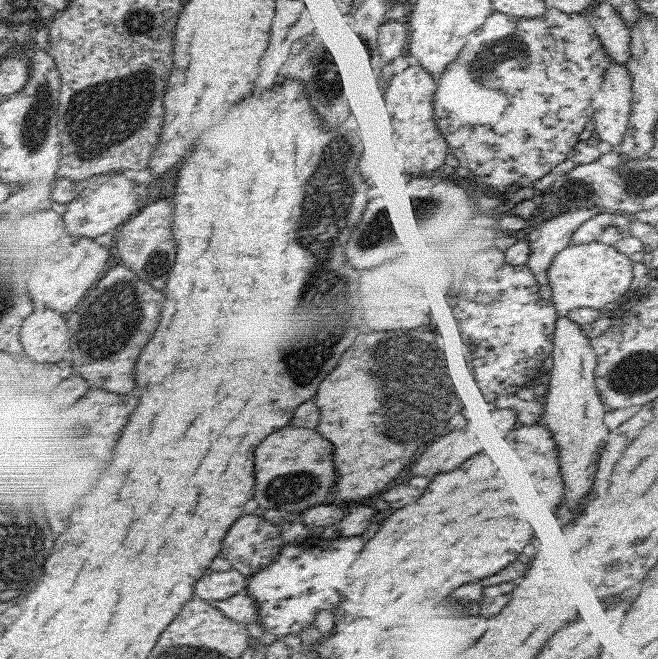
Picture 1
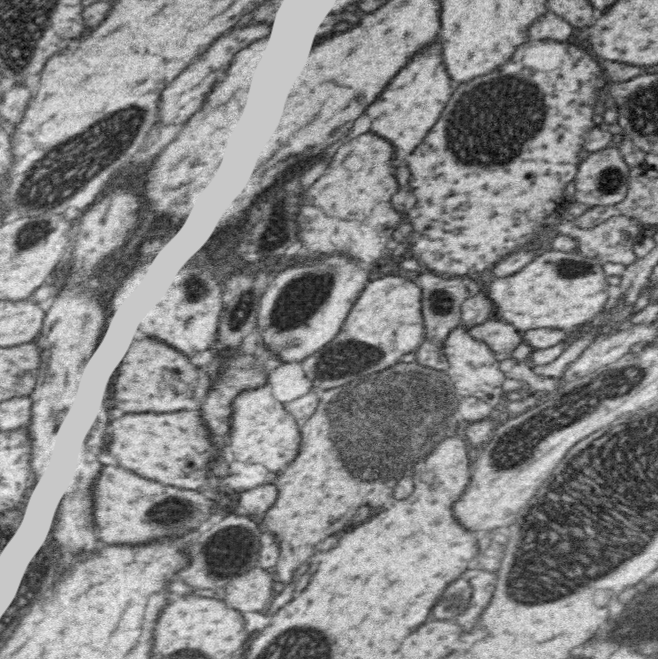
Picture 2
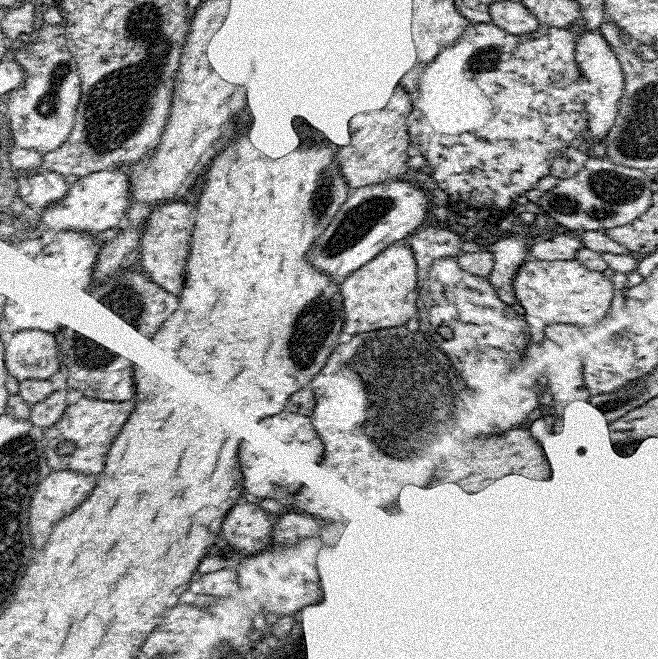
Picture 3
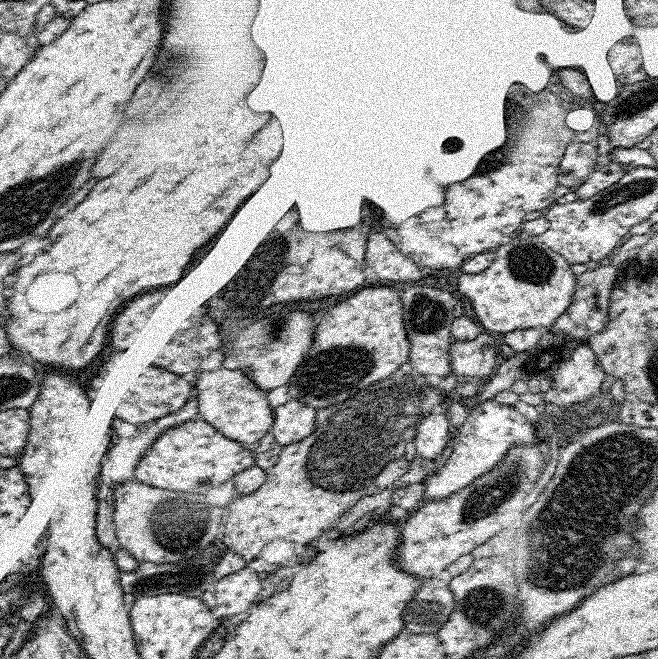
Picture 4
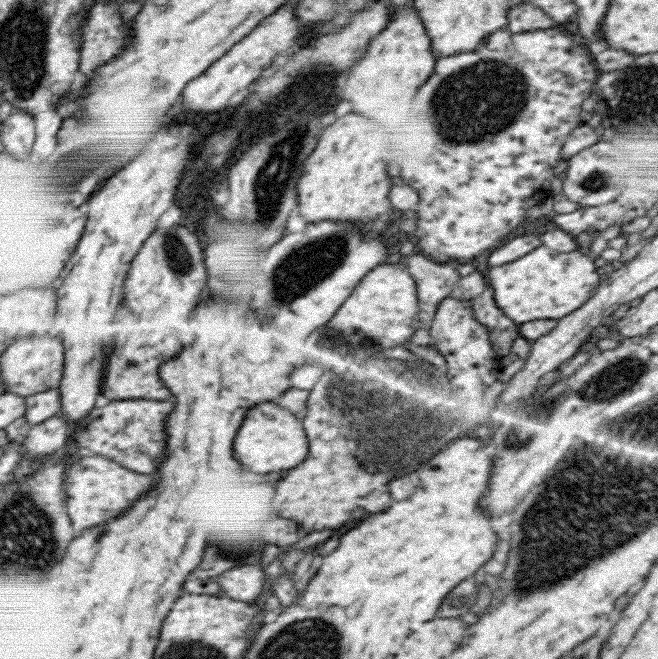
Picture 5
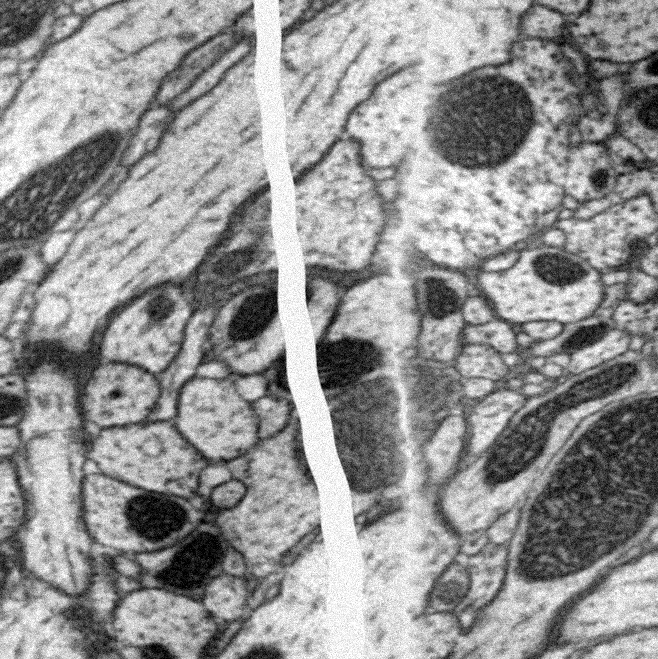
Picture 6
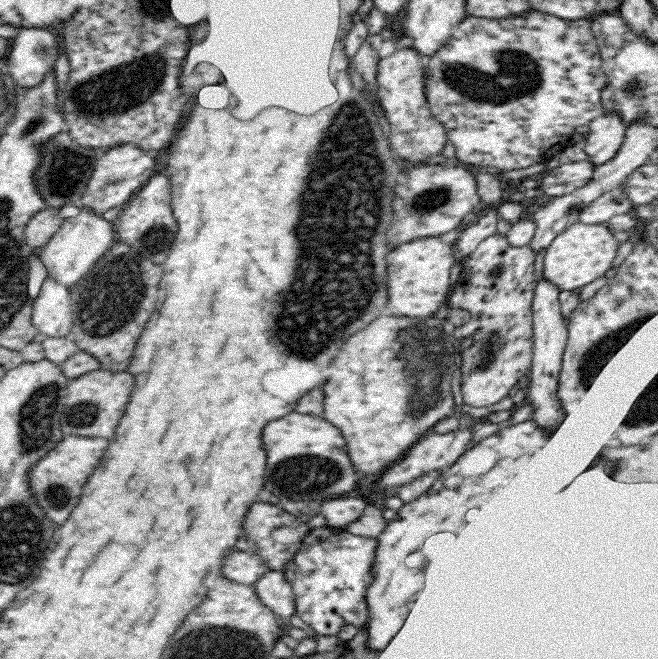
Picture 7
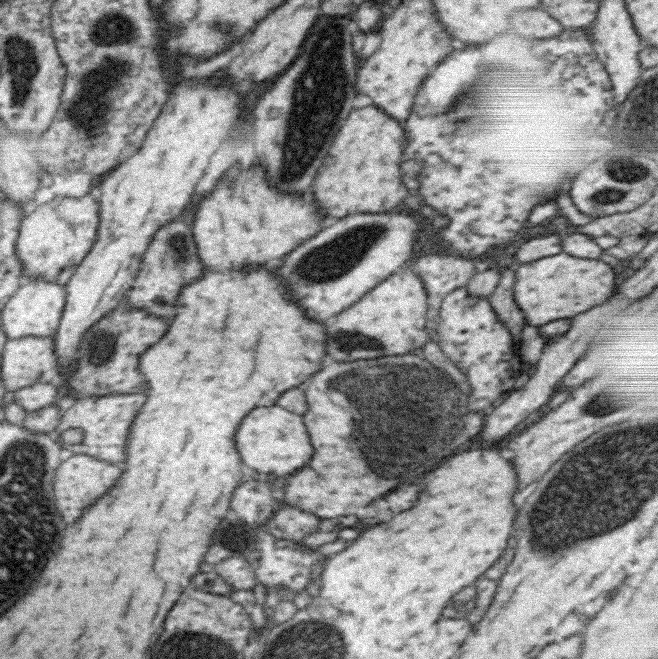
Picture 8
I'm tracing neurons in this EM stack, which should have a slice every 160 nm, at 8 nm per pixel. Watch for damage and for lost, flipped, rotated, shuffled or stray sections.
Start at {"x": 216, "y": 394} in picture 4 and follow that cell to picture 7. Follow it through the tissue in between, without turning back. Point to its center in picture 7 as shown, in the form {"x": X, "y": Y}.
{"x": 308, "y": 460}

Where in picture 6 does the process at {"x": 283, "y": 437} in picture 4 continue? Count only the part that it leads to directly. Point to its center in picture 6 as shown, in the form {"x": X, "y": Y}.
{"x": 274, "y": 412}

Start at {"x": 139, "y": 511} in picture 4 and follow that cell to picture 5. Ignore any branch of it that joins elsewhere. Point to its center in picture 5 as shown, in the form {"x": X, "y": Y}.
{"x": 97, "y": 490}

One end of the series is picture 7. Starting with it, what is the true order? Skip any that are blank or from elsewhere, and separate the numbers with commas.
7, 1, 3, 8, 5, 2, 6, 4

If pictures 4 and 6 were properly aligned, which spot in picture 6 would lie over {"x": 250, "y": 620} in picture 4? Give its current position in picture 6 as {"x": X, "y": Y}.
{"x": 242, "y": 628}

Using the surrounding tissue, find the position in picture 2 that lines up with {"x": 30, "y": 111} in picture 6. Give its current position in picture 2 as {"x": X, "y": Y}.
{"x": 36, "y": 103}

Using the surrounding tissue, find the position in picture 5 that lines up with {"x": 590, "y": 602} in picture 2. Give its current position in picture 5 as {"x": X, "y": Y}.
{"x": 585, "y": 598}

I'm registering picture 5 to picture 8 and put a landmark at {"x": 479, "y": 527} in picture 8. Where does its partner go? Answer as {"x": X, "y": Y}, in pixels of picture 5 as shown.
{"x": 483, "y": 522}

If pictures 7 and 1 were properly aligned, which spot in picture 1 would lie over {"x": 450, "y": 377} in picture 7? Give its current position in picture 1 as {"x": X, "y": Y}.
{"x": 447, "y": 386}

